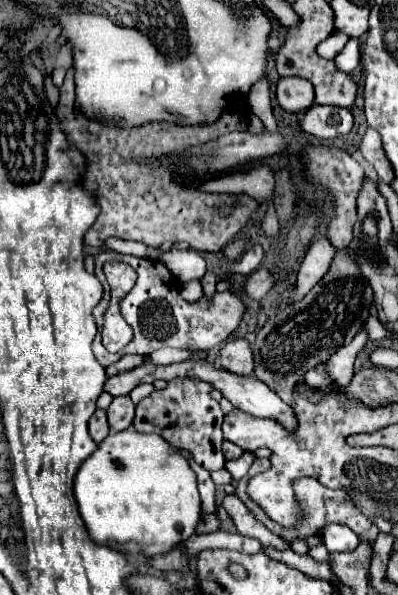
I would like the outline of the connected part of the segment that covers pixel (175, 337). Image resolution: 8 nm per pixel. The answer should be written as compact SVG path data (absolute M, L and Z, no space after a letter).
M103 250L103 252L95 254L93 258L95 258L95 276L101 276L103 264L107 260L119 260L119 262L131 264L139 274L137 284L133 286L133 290L119 304L121 316L133 328L135 338L121 352L111 354L111 352L103 352L101 334L97 332L97 336L93 340L93 354L95 354L95 358L99 360L101 366L109 366L125 354L149 356L151 352L155 352L163 346L181 348L181 350L189 350L189 352L209 352L211 348L215 348L223 340L227 340L227 336L237 328L237 324L239 324L239 320L245 312L245 306L239 300L239 296L231 294L231 292L221 292L221 294L217 292L213 296L213 302L209 302L207 298L201 298L195 304L185 302L181 298L177 286L173 284L173 274L159 260L145 260L145 258L125 256L125 254L113 252L113 250Z

